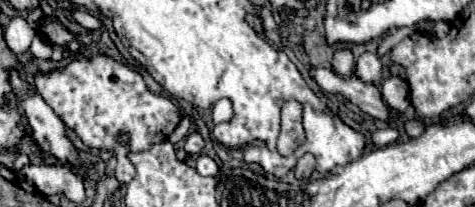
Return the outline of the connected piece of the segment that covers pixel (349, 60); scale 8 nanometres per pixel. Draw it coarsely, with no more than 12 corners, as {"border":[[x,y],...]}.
{"border":[[349,48],[333,52],[333,72],[351,76],[355,58]]}

